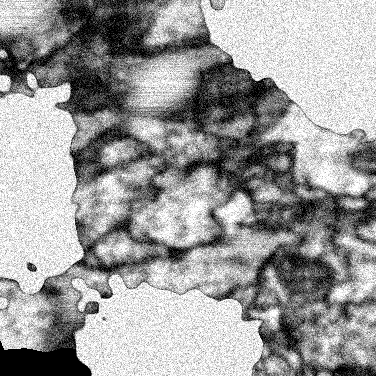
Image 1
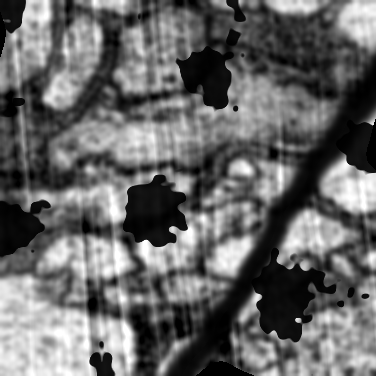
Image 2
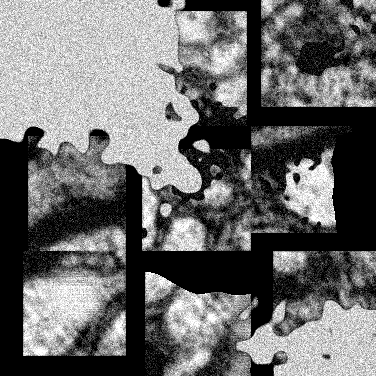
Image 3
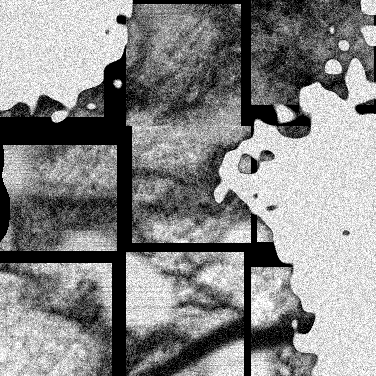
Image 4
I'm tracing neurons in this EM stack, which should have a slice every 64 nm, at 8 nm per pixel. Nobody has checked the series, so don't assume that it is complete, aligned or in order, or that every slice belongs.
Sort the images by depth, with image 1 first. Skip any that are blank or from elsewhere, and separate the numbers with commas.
1, 4, 3, 2

